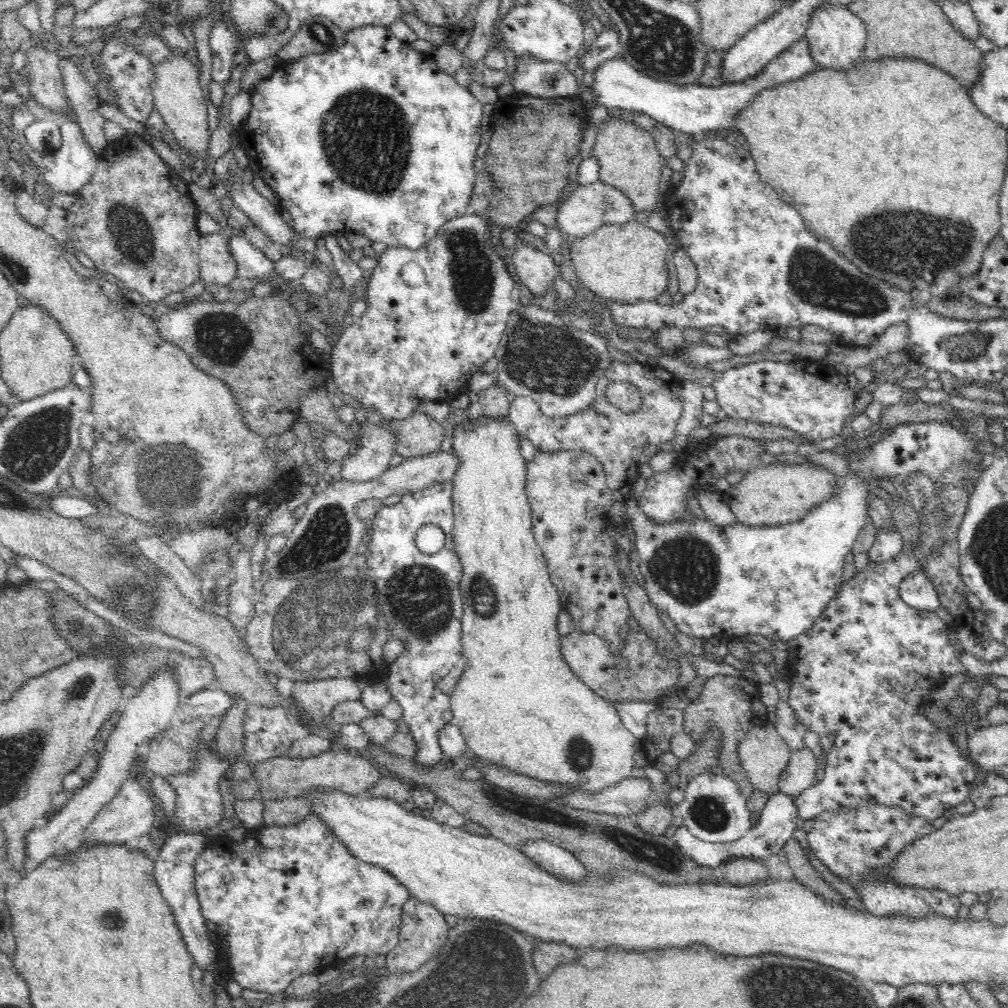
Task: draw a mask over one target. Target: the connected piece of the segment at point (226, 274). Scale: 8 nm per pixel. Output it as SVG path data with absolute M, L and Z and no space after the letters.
M218 231L200 237L199 280L204 284L228 285L238 276L236 261L228 249L230 232Z

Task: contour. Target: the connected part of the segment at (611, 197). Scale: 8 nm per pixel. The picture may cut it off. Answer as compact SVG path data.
M601 181L590 185L580 185L565 202L559 203L556 222L559 230L568 239L578 239L596 232L607 224L624 224L636 214L631 200L618 189L607 186Z

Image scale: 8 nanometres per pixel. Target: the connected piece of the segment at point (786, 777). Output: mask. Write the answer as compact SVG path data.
M808 747L791 753L787 768L780 776L778 792L796 798L804 789L815 784L818 762Z

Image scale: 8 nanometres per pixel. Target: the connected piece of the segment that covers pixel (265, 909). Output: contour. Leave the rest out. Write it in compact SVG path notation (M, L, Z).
M310 814L298 824L284 826L265 826L254 832L256 836L248 836L244 841L236 842L227 836L208 841L204 852L196 858L195 865L195 889L199 899L202 914L207 921L219 926L225 937L216 942L218 973L233 978L242 988L256 990L256 992L268 992L268 994L282 994L286 992L289 984L300 975L319 973L328 968L345 967L348 959L355 955L376 956L376 954L388 954L399 941L401 914L403 904L412 896L409 890L400 884L400 881L383 868L364 863L352 856L347 848L327 829L327 824L317 814Z

